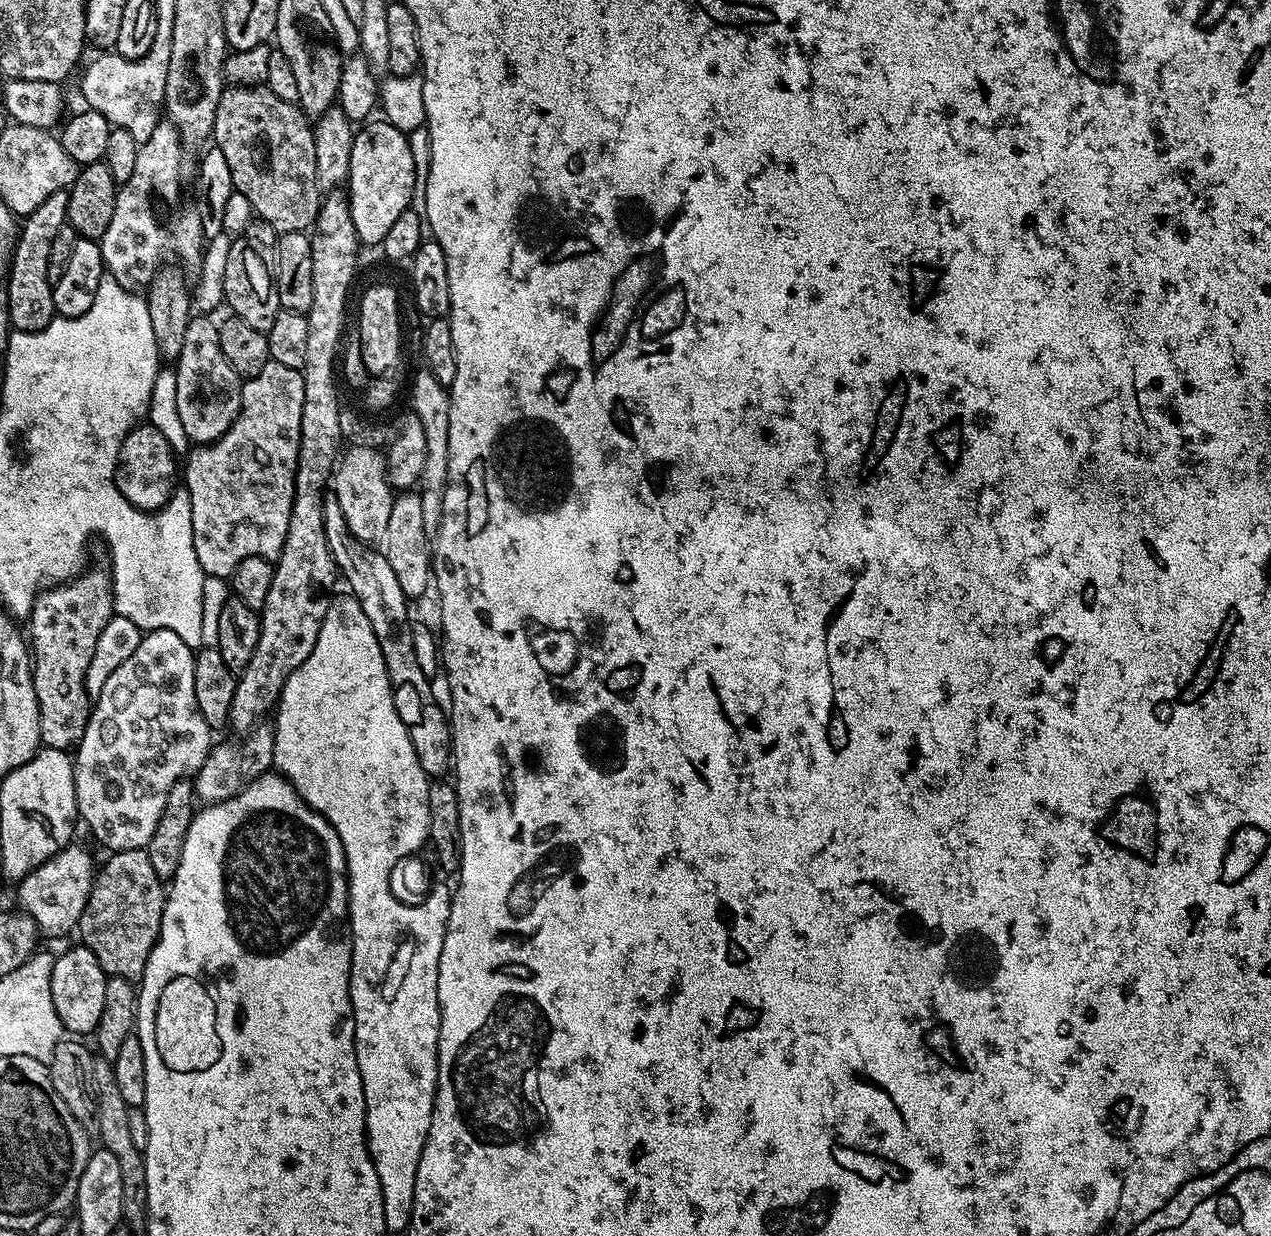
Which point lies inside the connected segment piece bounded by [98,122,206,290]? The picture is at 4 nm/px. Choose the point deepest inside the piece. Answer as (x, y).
(151, 227)

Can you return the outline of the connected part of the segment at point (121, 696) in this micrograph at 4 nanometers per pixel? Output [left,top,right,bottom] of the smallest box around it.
[73,628,214,852]

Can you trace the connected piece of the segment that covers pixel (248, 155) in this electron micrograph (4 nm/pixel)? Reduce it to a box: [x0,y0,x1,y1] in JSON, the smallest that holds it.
[212,86,322,234]

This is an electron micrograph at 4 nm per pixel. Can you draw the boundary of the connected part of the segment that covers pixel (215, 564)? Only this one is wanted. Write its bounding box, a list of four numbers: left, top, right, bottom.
[182,359,306,577]

